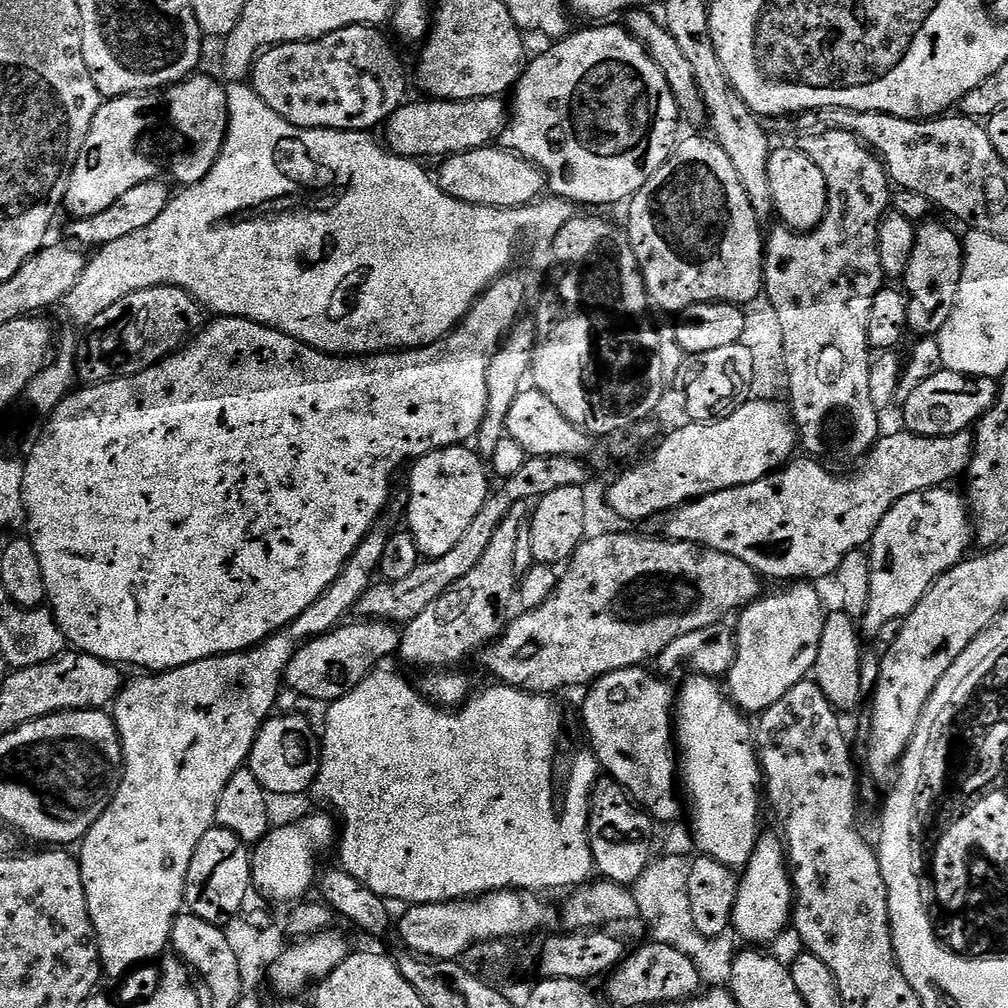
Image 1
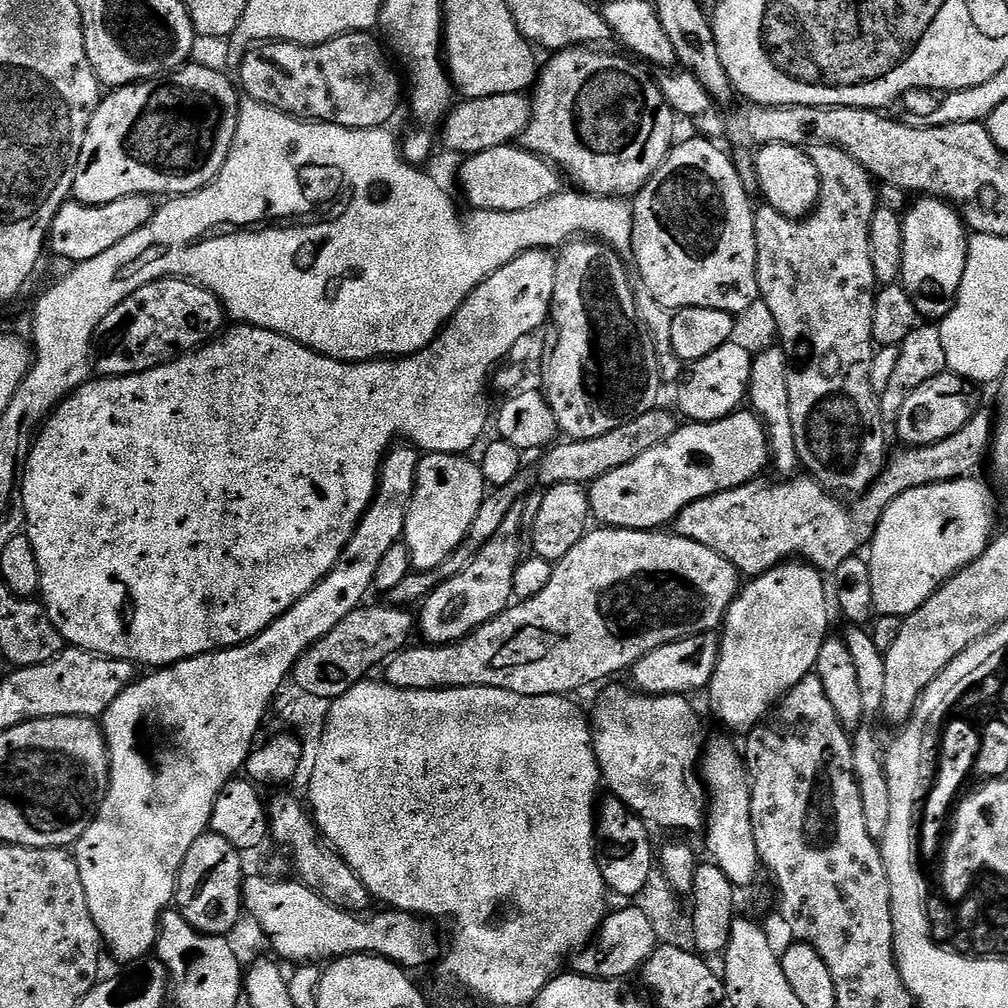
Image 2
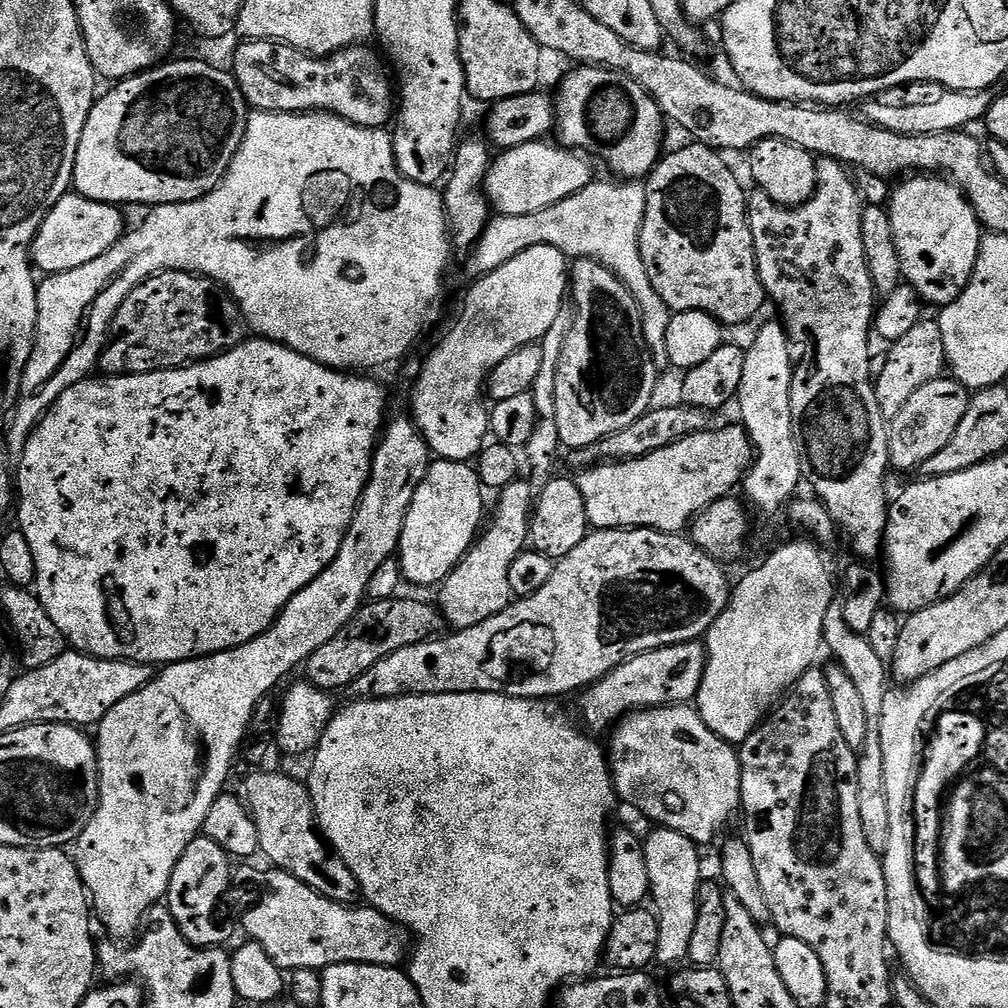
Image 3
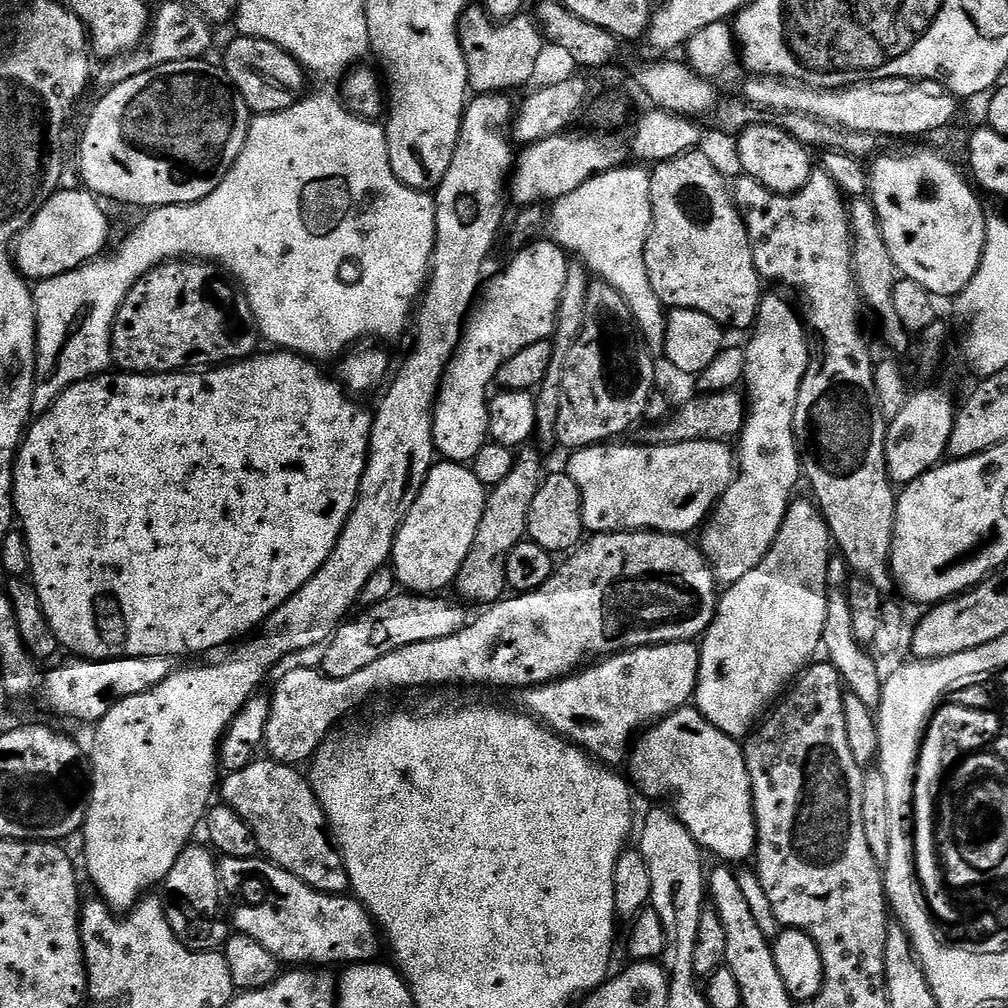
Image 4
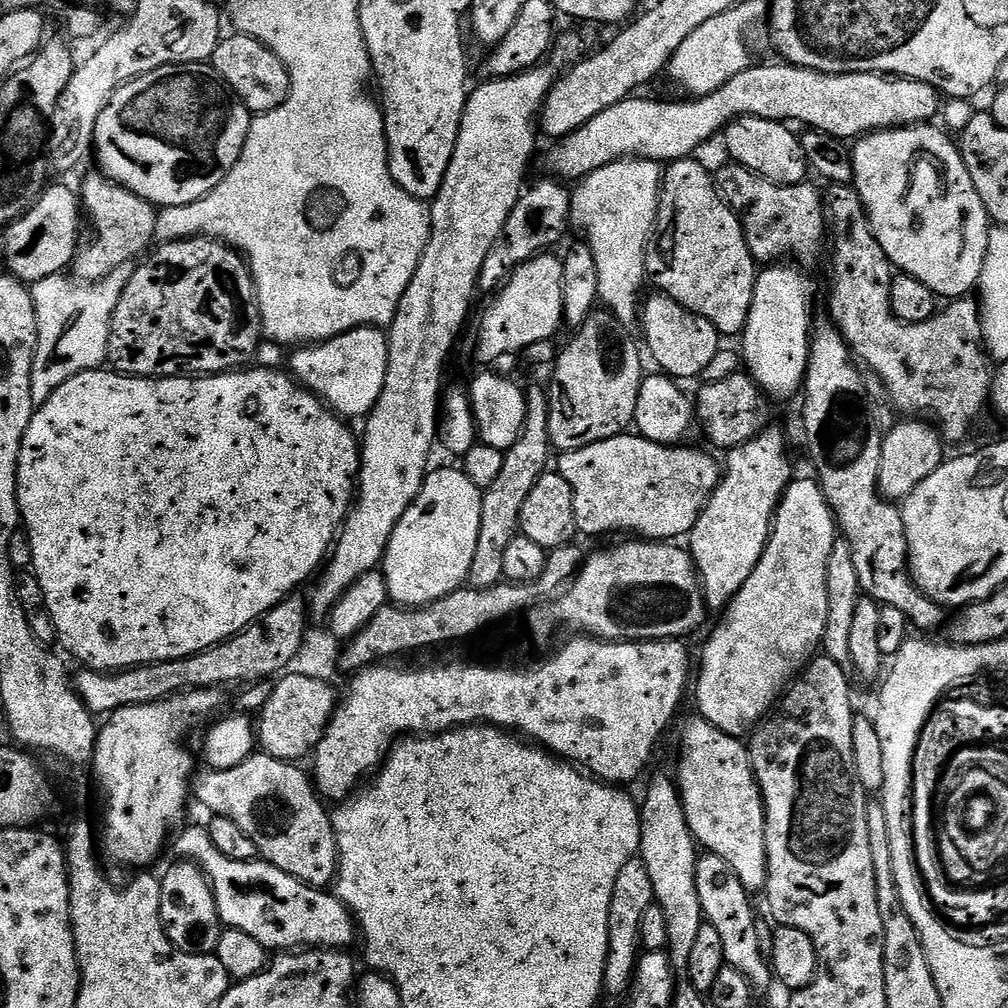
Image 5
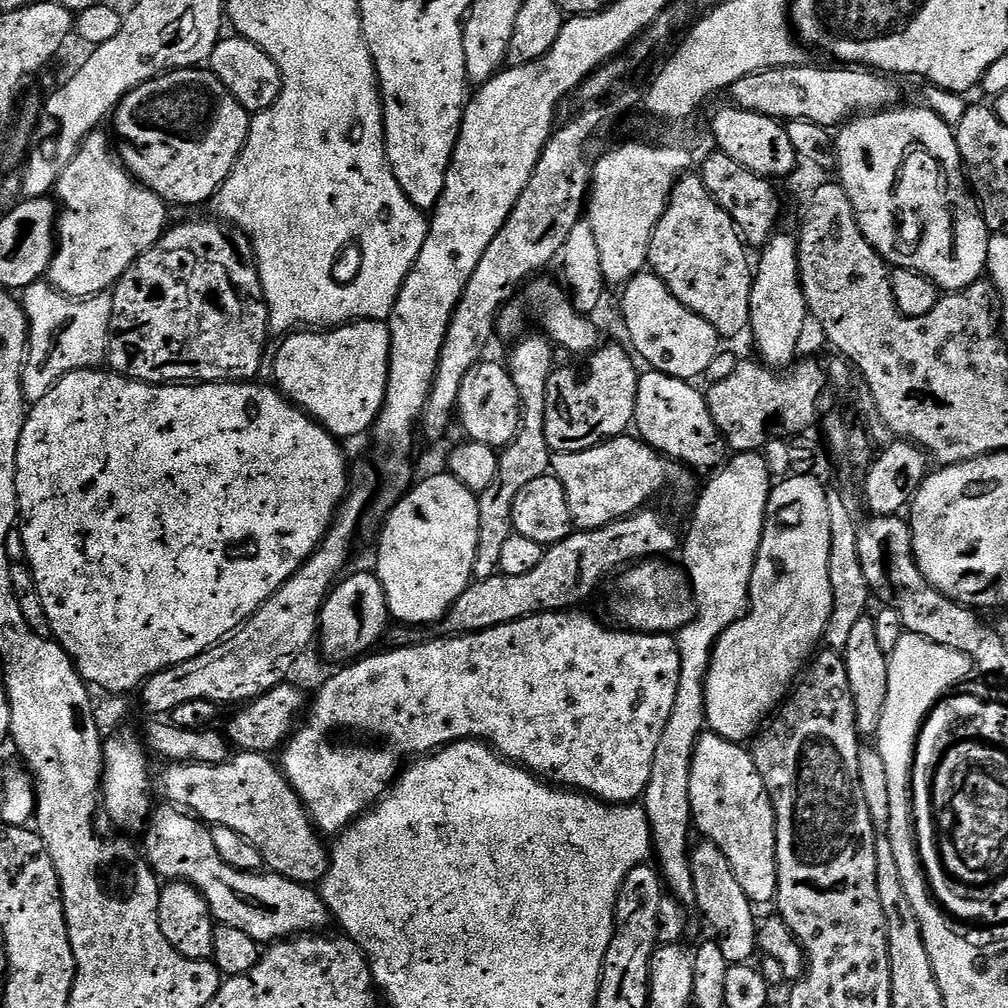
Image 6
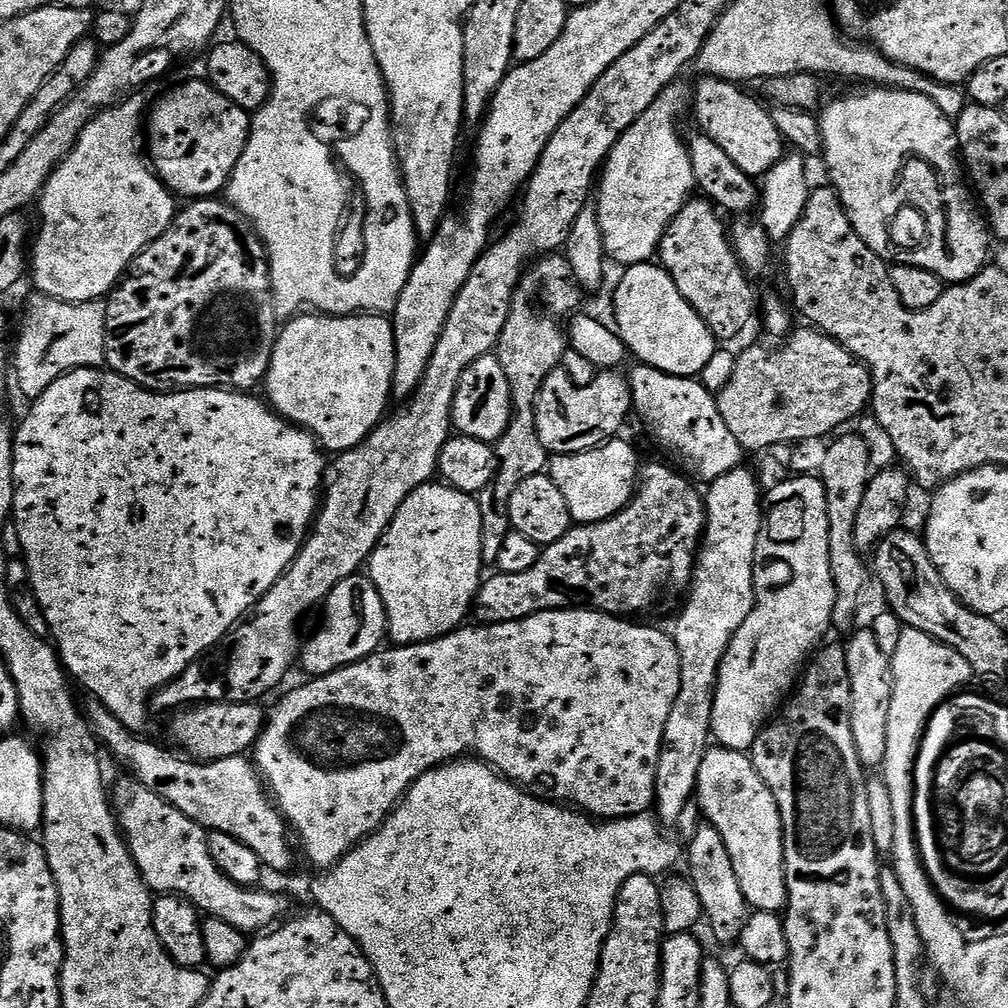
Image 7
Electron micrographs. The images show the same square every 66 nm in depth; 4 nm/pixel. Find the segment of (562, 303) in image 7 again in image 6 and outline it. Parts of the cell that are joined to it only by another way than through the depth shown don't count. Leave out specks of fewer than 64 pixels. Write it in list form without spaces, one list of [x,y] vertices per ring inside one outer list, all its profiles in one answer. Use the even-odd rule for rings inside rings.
[[[547,335],[528,336],[517,339],[512,353],[506,359],[506,367],[520,399],[520,429],[514,439],[499,453],[498,474],[485,492],[479,493],[478,499],[478,550],[474,558],[473,577],[485,580],[497,575],[502,562],[502,549],[506,541],[514,535],[512,515],[514,498],[524,487],[534,482],[534,478],[549,475],[552,467],[553,451],[546,442],[546,394],[548,379],[553,374],[552,351],[554,345]],[[528,336],[528,337],[527,337]],[[525,339],[525,340],[524,340]]]

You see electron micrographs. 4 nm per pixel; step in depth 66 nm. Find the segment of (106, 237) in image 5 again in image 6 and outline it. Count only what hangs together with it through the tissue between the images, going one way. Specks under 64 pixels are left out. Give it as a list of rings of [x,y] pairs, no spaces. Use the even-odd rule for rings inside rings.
[[[97,130],[88,135],[74,162],[66,166],[54,189],[60,209],[56,226],[56,254],[52,257],[46,280],[65,296],[83,298],[107,293],[143,252],[160,241],[170,224],[169,205],[140,183],[119,159],[114,158],[113,153],[112,156],[108,153],[108,140],[102,133],[103,131]]]

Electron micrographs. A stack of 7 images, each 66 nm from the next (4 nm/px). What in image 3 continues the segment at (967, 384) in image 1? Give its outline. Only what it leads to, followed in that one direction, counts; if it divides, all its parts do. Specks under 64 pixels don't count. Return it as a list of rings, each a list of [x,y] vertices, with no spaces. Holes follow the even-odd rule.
[[[939,378],[915,390],[898,416],[888,424],[889,465],[900,472],[919,469],[925,461],[938,454],[950,438],[954,438],[954,430],[958,430],[958,422],[962,422],[969,403],[969,389],[954,378]]]

